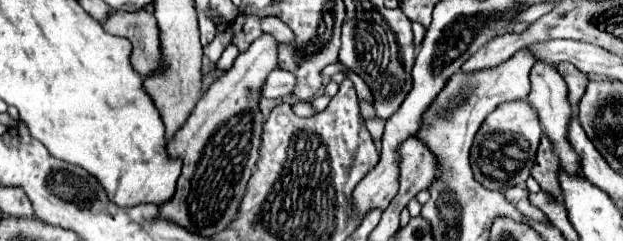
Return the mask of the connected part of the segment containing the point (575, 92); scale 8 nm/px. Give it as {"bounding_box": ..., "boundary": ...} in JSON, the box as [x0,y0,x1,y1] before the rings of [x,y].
{"bounding_box":[558,62,588,106],"boundary":[[[560,62],[558,66],[558,72],[560,76],[566,80],[568,84],[568,100],[572,106],[578,104],[578,100],[582,98],[584,90],[586,90],[586,82],[588,82],[588,76],[582,74],[580,70],[576,70],[574,64],[568,64],[568,62]]]}

